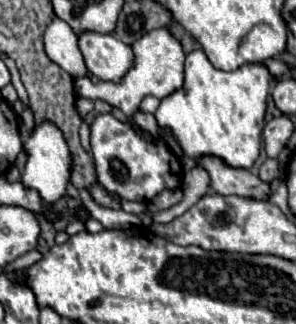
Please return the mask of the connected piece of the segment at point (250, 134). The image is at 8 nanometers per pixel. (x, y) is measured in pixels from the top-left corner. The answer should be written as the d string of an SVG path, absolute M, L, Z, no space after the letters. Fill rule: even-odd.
M192 50L186 56L184 86L166 96L154 116L160 126L174 132L186 156L202 158L204 154L216 154L228 162L228 166L250 168L262 146L270 78L264 64L244 64L232 72L224 72L214 68L202 50Z

